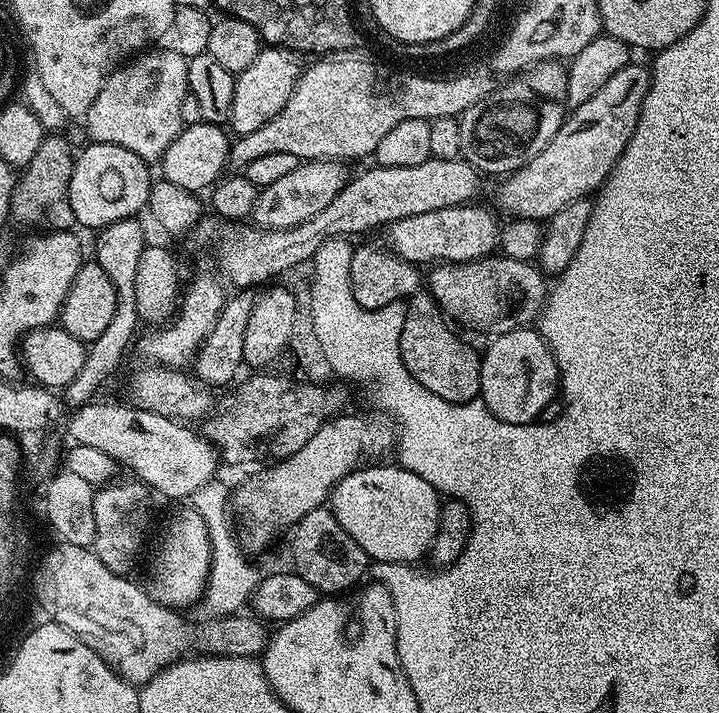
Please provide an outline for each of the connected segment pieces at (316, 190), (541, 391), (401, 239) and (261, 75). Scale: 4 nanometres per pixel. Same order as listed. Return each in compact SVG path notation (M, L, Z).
M306 160L301 162L290 174L285 174L274 186L259 189L256 204L250 213L253 225L262 228L289 228L298 226L298 222L306 222L306 218L314 218L318 210L323 210L338 198L344 185L350 179L345 165L340 162L322 160Z
M528 326L501 332L493 337L480 359L480 399L500 421L511 425L531 424L539 419L547 402L554 400L559 391L559 368L552 354L551 345L537 330Z
M472 202L455 204L453 208L430 210L430 214L414 214L414 218L396 220L386 228L387 247L413 266L431 265L433 262L465 264L491 256L498 248L501 225L496 224L495 218L486 209L476 206Z
M279 46L261 47L258 58L246 66L236 76L234 86L234 102L230 102L230 118L227 127L236 136L254 134L254 130L259 130L263 124L270 122L286 102L290 102L290 94L296 85L296 79L300 77L301 65L296 65L293 53Z

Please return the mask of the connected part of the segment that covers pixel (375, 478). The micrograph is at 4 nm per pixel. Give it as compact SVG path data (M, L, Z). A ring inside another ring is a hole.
M376 462L371 466L361 466L355 472L351 472L342 478L342 482L338 482L338 486L334 486L334 490L330 494L330 507L334 518L338 518L338 522L342 526L342 530L346 530L346 534L350 534L350 538L354 538L354 542L358 542L358 546L362 546L364 553L368 555L369 561L379 562L382 564L410 564L415 565L416 560L420 560L423 556L429 555L434 538L438 534L438 524L440 522L440 509L442 507L441 493L437 492L434 486L430 486L430 482L426 482L426 478L418 478L418 474L414 474L410 470L400 467L399 463L380 464L384 462Z

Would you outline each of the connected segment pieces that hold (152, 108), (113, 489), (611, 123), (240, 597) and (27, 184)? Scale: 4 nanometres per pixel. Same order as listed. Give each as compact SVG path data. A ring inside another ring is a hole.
M157 47L120 65L110 74L106 86L90 106L82 124L88 127L89 141L126 146L138 158L159 161L164 151L186 126L184 99L189 99L188 60L182 54Z
M117 479L115 482L97 487L94 498L94 528L96 533L91 549L98 558L102 558L102 566L106 566L106 570L114 570L114 574L119 576L128 576L135 570L136 563L140 560L140 551L144 548L144 539L148 536L150 489L141 480L127 479Z
M629 62L606 86L598 90L582 106L569 111L564 124L554 138L533 160L511 173L500 188L500 208L512 218L522 220L551 220L562 206L591 197L612 173L613 166L626 150L642 110L652 77L649 69Z
M217 478L206 482L206 486L194 490L190 497L191 507L202 514L202 522L206 522L210 542L212 543L212 561L210 562L210 574L208 586L204 590L202 604L209 608L212 614L236 614L240 608L251 599L256 589L256 584L261 578L261 573L251 564L249 553L240 543L237 529L234 527L234 516L230 511L230 488Z
M60 134L45 135L37 153L31 158L27 167L21 173L21 180L13 185L11 198L11 219L18 221L32 230L69 231L76 224L70 207L69 184L73 174L73 162L76 154L69 142Z

